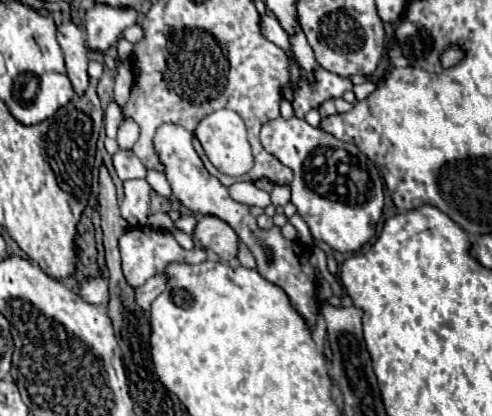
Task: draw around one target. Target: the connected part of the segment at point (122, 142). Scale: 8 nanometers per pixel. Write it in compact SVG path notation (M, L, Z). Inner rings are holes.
M125 120L117 131L117 142L120 149L129 150L139 137L139 126L133 120Z

